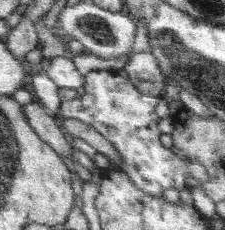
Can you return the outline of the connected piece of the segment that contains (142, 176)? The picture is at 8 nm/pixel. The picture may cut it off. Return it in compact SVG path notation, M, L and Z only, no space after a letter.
M94 70L88 76L85 95L71 101L64 101L60 115L67 118L77 118L97 128L108 137L110 144L118 151L122 164L120 170L129 175L134 183L146 194L163 196L164 190L187 188L186 176L191 174L193 183L201 184L209 178L206 169L195 161L182 159L180 155L170 152L160 144L160 129L156 114L156 105L161 97L148 95L139 91L129 77L116 76L110 70Z

